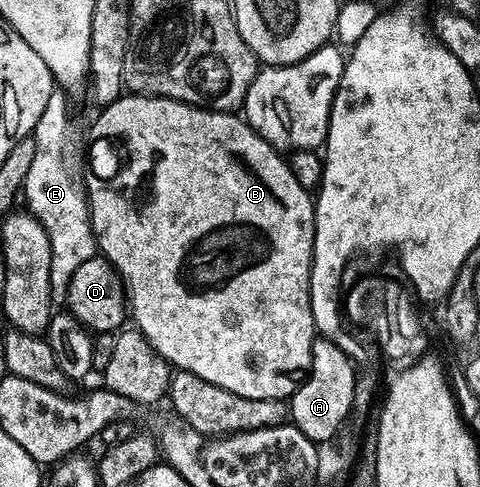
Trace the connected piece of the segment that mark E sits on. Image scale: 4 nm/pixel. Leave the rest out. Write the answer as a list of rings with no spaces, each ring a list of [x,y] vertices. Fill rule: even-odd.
[[[45,114],[42,118],[38,118],[38,122],[34,126],[34,130],[32,131],[32,137],[34,138],[34,159],[31,162],[30,170],[26,173],[26,182],[24,183],[24,191],[22,193],[23,199],[26,201],[28,199],[28,208],[27,211],[30,213],[33,218],[38,221],[38,223],[42,226],[42,230],[46,230],[46,238],[50,238],[50,286],[52,287],[52,298],[53,301],[56,302],[64,302],[68,299],[68,287],[70,286],[70,278],[74,278],[74,270],[78,270],[78,266],[82,266],[82,262],[86,262],[90,259],[90,257],[97,255],[98,252],[98,241],[96,238],[96,233],[92,231],[92,215],[88,213],[88,197],[86,195],[86,185],[82,179],[81,173],[78,171],[78,164],[77,164],[77,172],[76,172],[76,164],[74,161],[71,160],[70,157],[68,157],[68,143],[72,140],[72,130],[68,126],[68,120],[64,116],[52,116],[53,114]]]

